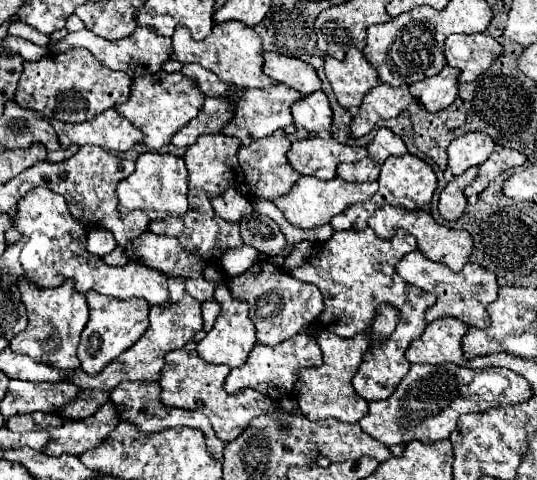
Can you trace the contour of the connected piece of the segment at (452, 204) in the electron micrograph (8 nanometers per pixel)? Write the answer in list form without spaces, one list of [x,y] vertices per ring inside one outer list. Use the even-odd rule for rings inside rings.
[[[469,168],[465,174],[453,176],[453,180],[445,186],[445,190],[439,196],[439,212],[441,212],[441,216],[445,220],[461,218],[461,214],[463,214],[463,210],[467,206],[467,198],[463,194],[463,190],[475,178],[477,178],[477,168]]]

